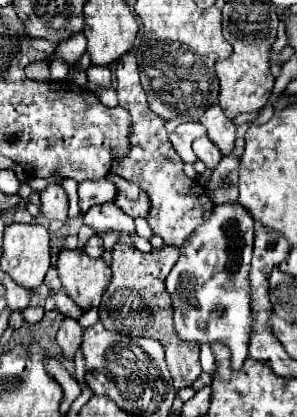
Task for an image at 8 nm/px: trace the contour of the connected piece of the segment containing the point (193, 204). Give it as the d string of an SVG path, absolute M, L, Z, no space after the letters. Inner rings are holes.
M125 54L117 64L117 94L119 106L123 106L133 116L133 134L131 134L131 152L113 164L113 172L121 178L141 186L151 198L149 226L157 236L165 240L167 246L179 248L185 238L203 222L205 212L213 208L211 198L205 188L195 180L189 180L183 171L184 163L173 150L173 144L165 132L165 120L153 114L147 106L145 92L139 82L139 70L133 54Z

